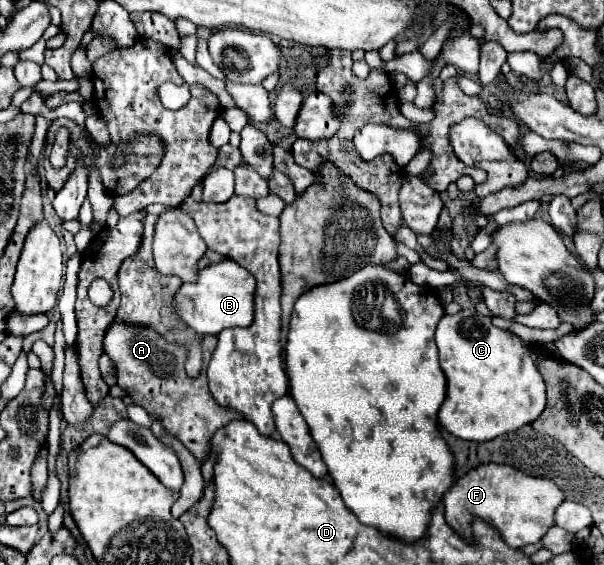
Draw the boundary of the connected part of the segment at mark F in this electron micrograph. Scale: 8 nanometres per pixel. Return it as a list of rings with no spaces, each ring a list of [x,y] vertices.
[[[479,464],[459,478],[443,495],[444,517],[461,536],[471,536],[471,520],[477,516],[495,526],[511,548],[539,542],[553,526],[553,512],[563,502],[563,492],[547,478],[535,478],[505,464]]]

